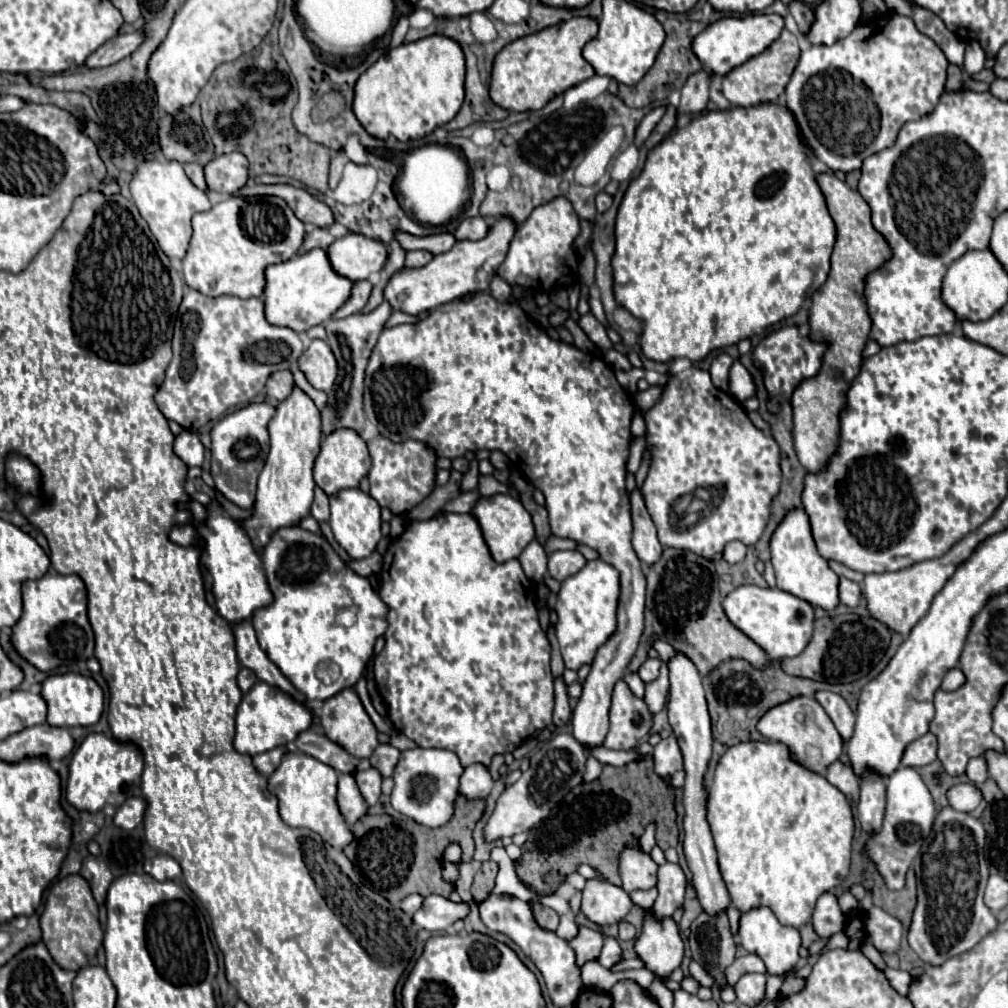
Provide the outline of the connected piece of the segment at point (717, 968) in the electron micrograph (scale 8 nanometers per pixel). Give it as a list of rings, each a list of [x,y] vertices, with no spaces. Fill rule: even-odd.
[[[702,911],[690,925],[688,945],[692,959],[700,963],[708,973],[712,973],[720,987],[726,985],[722,971],[736,959],[736,937],[730,931],[728,915],[714,917]]]

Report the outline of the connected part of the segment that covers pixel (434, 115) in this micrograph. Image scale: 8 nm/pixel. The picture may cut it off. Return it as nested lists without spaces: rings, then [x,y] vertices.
[[[430,35],[402,43],[360,75],[354,95],[354,113],[374,137],[386,139],[392,135],[398,141],[420,139],[458,113],[464,101],[464,77],[466,59],[462,47],[450,41],[450,37]]]

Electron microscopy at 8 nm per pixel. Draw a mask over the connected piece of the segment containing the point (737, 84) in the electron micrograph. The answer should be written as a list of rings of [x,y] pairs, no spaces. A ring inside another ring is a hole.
[[[782,29],[782,35],[764,53],[748,59],[746,63],[734,67],[728,75],[724,75],[722,79],[724,97],[732,105],[740,105],[740,107],[758,105],[762,101],[776,101],[784,93],[784,87],[788,85],[790,75],[798,63],[798,57],[800,57],[798,39],[788,29]]]

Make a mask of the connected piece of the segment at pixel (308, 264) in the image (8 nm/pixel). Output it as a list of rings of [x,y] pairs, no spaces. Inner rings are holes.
[[[312,249],[304,255],[292,257],[290,261],[270,265],[266,269],[266,289],[264,289],[264,303],[266,303],[266,319],[272,325],[290,327],[298,333],[320,325],[332,317],[336,309],[340,309],[352,293],[352,281],[348,277],[338,275],[328,259],[326,249]]]

